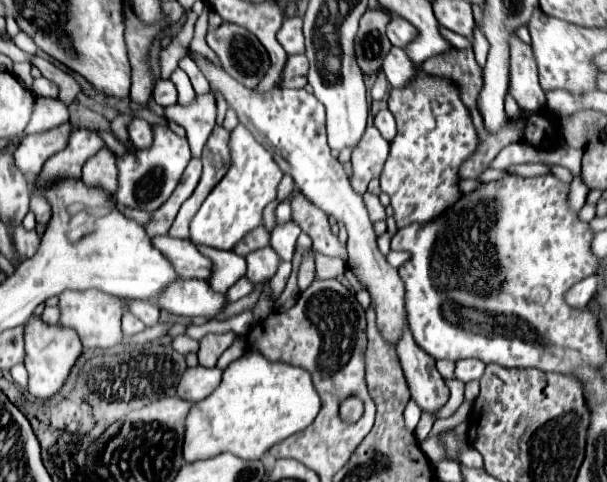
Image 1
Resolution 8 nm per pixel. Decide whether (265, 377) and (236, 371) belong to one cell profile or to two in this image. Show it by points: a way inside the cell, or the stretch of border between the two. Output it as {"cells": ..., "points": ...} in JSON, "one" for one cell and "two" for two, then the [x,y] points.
{"cells":"one","points":[[250,374]]}

